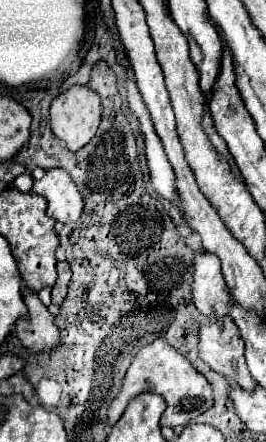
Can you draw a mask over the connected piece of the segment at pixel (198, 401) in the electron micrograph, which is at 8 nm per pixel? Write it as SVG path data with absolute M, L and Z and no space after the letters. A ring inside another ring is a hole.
M155 340L147 346L143 346L135 360L131 362L125 380L123 380L123 388L117 394L117 398L113 400L107 416L109 416L109 426L113 426L121 414L125 412L127 404L131 402L131 398L139 396L139 394L159 394L165 398L167 408L161 416L161 426L187 426L191 424L199 414L203 414L207 408L211 408L213 398L211 398L211 386L207 384L207 380L191 366L191 362L173 346L167 344L167 340Z

